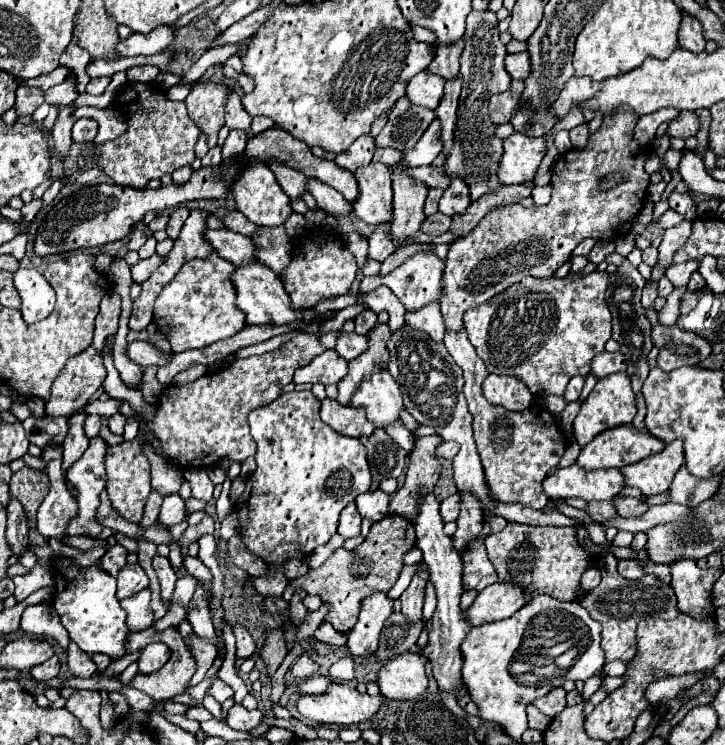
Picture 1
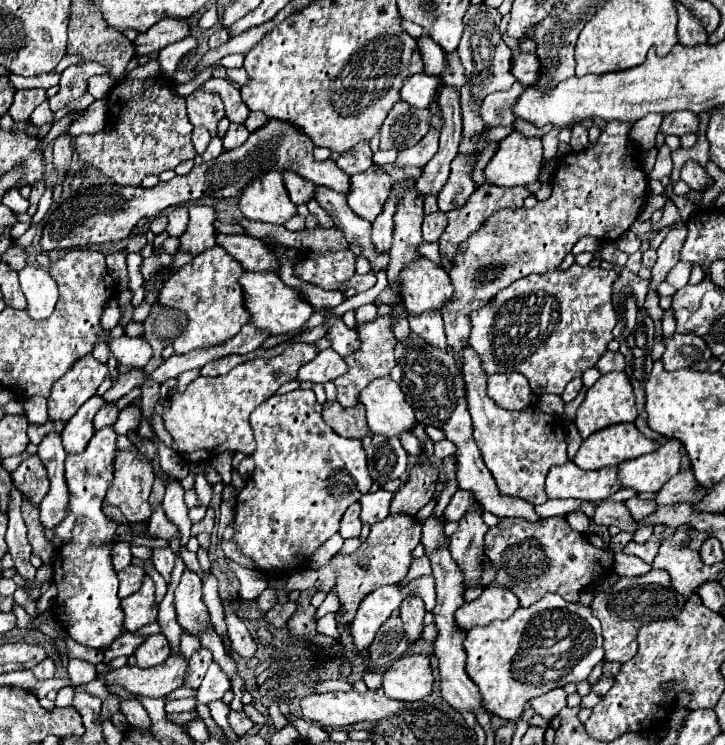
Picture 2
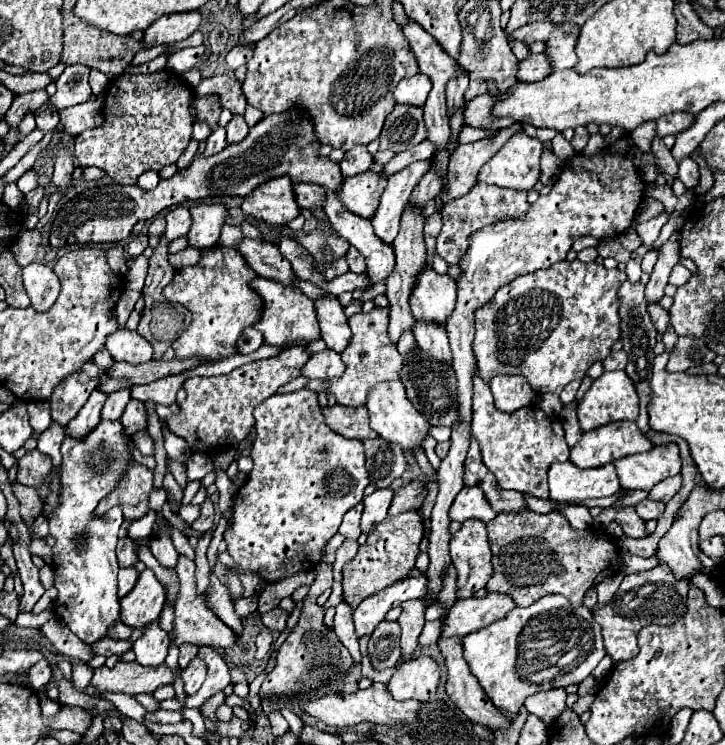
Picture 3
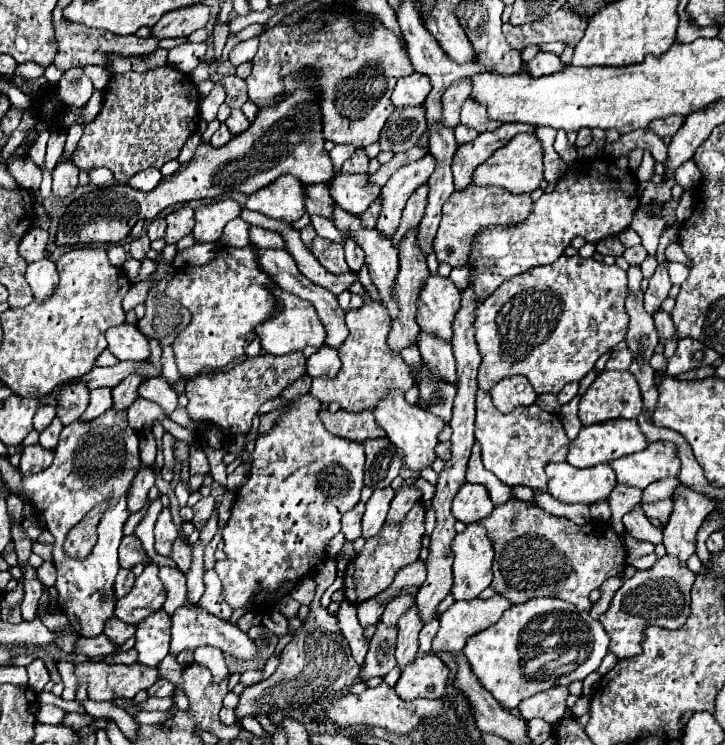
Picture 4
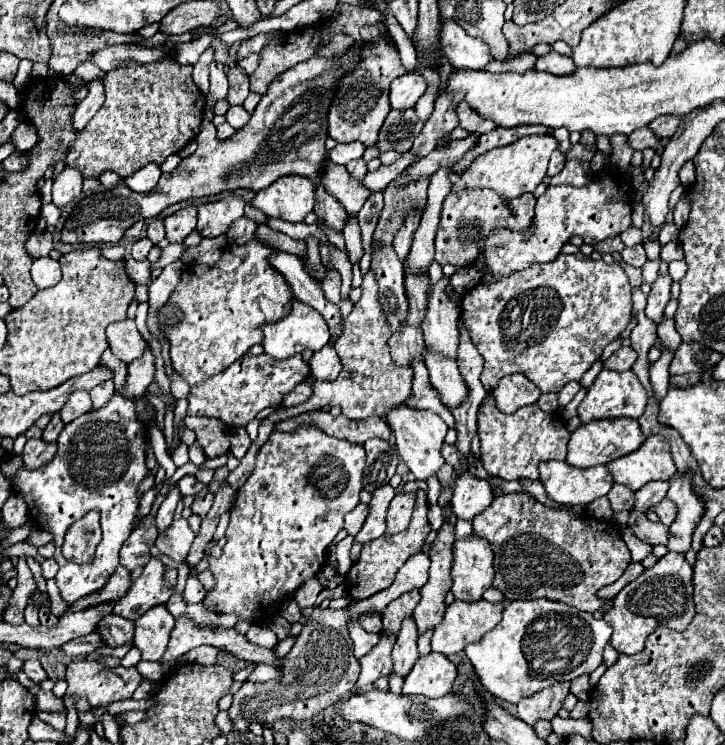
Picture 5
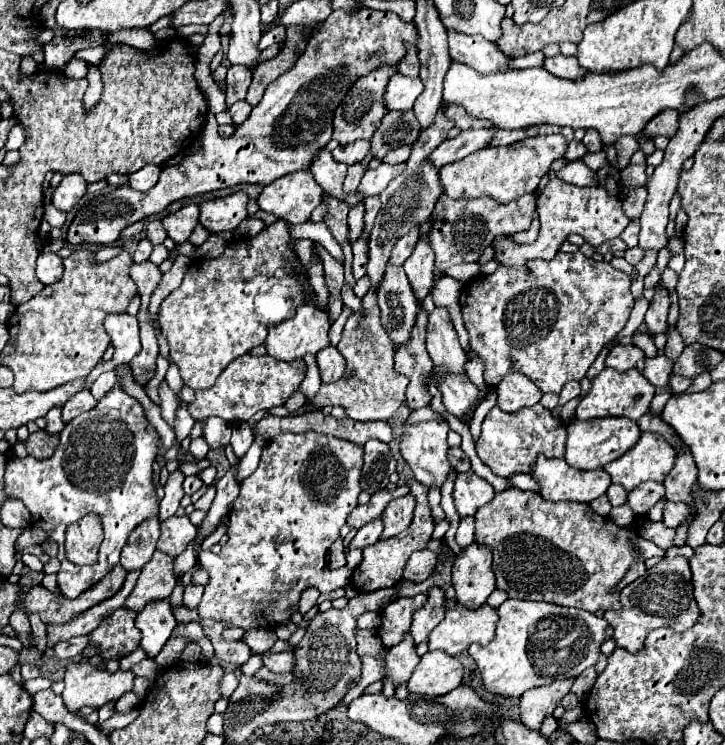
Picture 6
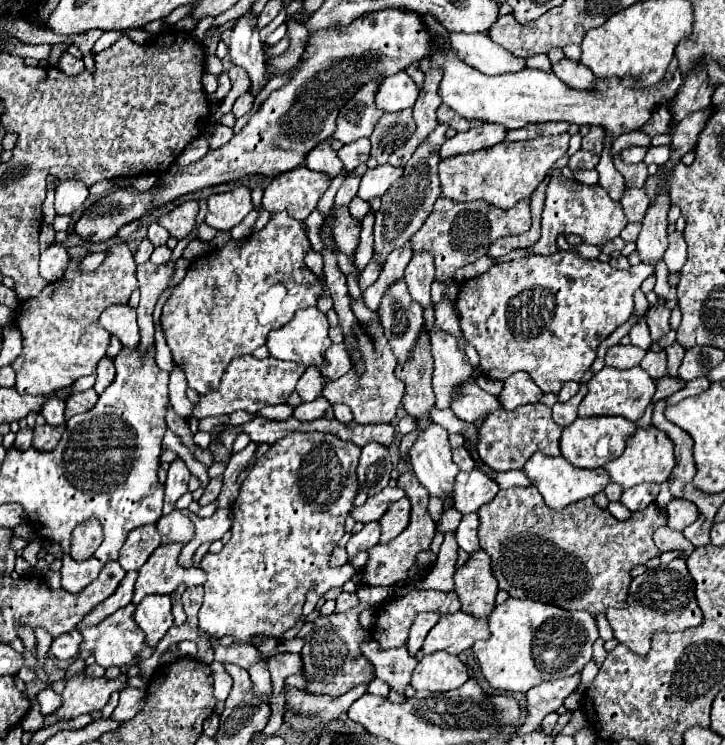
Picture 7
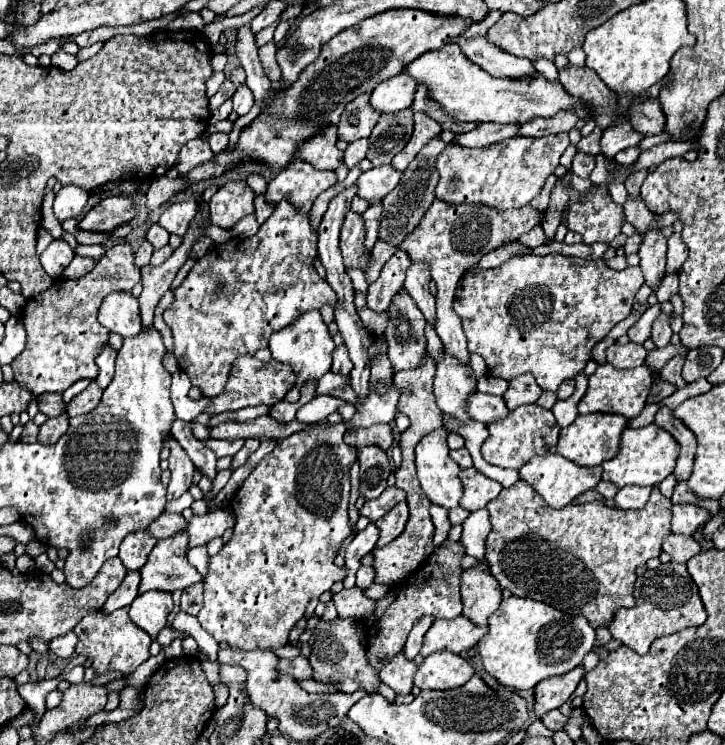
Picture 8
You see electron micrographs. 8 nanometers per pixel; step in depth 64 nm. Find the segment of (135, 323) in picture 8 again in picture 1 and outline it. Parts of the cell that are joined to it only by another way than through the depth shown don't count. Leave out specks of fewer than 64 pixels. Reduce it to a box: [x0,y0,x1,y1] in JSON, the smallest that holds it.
[126,342,172,368]

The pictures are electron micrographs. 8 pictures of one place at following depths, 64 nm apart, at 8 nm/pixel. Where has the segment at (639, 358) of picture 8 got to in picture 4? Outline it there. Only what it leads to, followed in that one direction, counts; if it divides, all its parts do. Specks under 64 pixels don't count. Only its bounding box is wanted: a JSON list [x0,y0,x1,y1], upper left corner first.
[606,348,632,370]

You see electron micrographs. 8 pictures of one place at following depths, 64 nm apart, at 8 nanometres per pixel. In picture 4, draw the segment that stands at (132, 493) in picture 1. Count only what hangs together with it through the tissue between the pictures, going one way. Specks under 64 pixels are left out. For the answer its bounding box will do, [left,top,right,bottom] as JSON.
[64,466,156,558]

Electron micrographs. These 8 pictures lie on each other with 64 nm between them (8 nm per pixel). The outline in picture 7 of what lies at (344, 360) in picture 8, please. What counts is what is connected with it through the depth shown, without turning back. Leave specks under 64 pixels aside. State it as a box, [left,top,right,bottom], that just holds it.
[322,344,352,382]

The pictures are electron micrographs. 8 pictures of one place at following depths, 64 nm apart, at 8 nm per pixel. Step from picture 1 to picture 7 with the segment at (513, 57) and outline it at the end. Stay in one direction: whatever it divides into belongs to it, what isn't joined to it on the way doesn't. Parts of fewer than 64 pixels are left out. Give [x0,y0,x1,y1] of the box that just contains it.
[552,58,596,88]

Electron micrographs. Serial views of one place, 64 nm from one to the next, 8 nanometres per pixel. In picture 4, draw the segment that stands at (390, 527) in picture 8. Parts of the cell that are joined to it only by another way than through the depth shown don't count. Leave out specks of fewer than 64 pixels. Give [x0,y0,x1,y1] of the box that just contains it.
[386,486,422,524]

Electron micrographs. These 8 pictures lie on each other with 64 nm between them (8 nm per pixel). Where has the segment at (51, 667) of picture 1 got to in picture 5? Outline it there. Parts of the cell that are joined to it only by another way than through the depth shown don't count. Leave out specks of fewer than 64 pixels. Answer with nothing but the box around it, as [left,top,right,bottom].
[24,660,48,684]

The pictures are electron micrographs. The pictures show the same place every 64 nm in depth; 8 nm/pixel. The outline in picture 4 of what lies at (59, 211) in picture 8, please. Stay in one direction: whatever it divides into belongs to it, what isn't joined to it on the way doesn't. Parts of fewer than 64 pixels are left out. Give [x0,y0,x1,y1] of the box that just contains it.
[52,160,78,198]

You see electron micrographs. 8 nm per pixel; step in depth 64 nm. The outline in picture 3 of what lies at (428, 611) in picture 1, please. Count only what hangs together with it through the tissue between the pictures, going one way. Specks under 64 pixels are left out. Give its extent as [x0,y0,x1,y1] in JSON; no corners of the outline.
[352,576,434,636]

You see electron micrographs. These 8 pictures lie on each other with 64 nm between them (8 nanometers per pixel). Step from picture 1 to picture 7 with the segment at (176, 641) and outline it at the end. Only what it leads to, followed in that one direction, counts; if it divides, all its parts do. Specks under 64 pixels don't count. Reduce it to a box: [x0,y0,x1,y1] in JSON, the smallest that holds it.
[46,670,128,726]

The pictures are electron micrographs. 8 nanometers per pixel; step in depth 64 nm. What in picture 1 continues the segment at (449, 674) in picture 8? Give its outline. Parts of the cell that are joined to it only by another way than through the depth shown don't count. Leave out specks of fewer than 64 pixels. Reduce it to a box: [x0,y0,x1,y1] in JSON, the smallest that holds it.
[378,654,426,700]

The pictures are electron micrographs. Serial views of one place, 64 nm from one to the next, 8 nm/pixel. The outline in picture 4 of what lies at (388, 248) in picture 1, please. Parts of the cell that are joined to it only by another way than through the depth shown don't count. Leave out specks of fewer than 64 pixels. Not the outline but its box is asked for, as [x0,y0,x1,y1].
[376,154,436,238]

